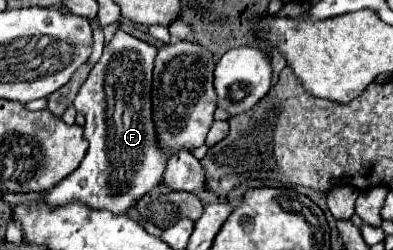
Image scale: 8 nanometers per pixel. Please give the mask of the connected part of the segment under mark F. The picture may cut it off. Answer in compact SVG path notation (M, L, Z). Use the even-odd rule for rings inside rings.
M117 31L111 43L105 45L101 59L91 69L73 103L87 119L87 155L71 175L43 195L43 203L47 207L57 209L69 203L83 203L89 209L105 209L113 215L127 215L137 199L161 181L169 153L161 149L153 123L151 71L155 55L155 45L125 31Z

